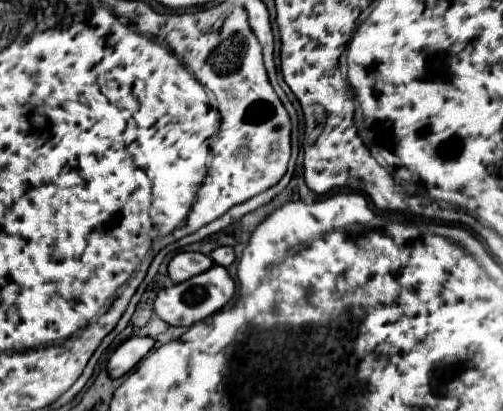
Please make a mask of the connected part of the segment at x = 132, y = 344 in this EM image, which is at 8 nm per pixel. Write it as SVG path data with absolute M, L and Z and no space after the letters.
M147 335L145 337L131 337L131 339L127 339L111 355L109 365L107 365L109 375L121 377L121 375L129 373L153 347L155 347L155 339L147 337Z

